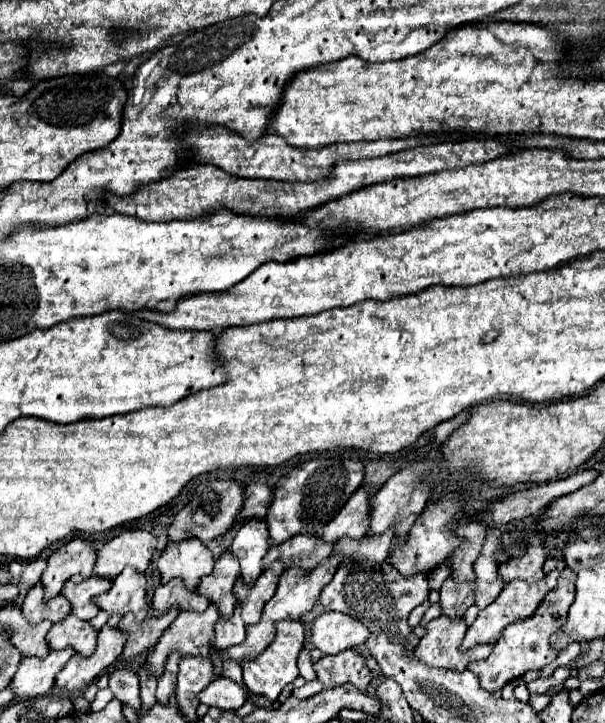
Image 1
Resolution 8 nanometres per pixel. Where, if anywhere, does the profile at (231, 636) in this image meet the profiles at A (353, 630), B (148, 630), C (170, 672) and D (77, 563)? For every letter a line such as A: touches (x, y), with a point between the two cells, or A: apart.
A: apart
B: apart
C: apart
D: apart

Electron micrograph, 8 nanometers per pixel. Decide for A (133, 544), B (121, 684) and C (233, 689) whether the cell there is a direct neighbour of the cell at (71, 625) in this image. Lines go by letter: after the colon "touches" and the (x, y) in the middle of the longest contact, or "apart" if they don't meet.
A: apart
B: apart
C: apart

